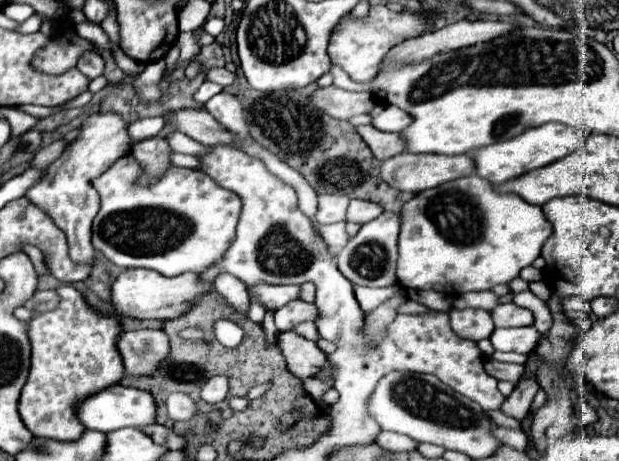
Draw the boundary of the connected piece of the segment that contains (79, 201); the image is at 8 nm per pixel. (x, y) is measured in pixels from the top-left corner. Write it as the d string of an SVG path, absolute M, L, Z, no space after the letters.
M92 112L82 124L78 138L66 146L62 156L48 166L46 176L34 184L26 196L36 206L44 208L60 230L68 238L68 250L74 264L94 264L92 246L92 220L100 208L100 198L92 180L108 170L118 158L126 156L130 150L130 136L126 132L126 122L118 112Z

